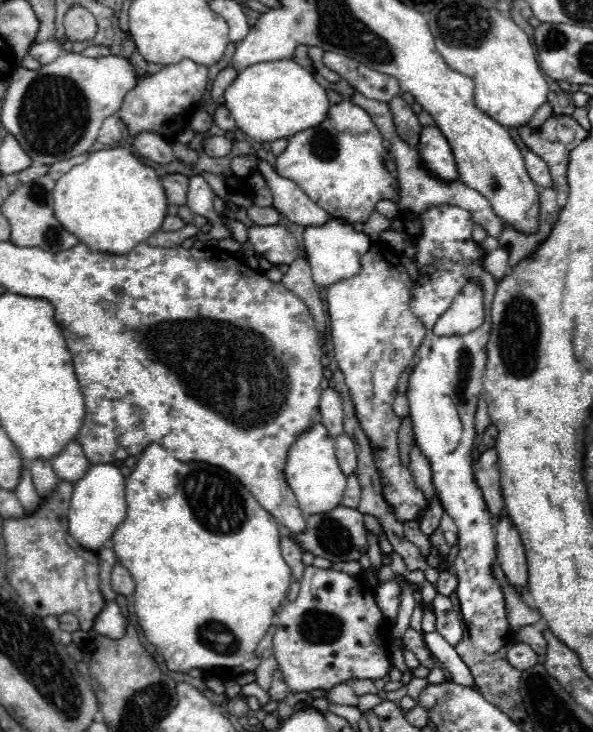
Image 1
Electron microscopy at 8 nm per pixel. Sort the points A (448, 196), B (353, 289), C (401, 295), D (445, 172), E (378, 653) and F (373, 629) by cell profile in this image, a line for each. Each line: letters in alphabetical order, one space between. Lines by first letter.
A
B C
D
E F

